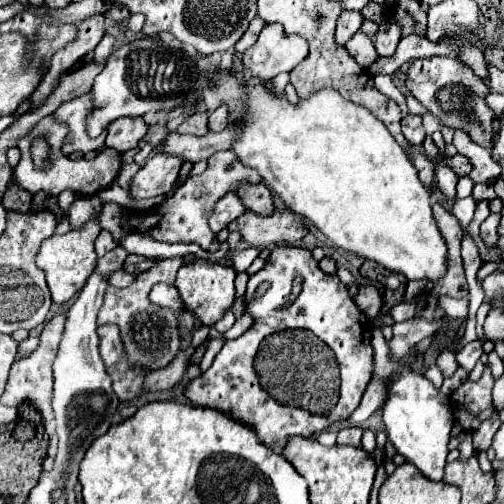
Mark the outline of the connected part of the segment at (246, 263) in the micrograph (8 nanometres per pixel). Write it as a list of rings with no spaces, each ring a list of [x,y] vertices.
[[[246,247],[246,249],[236,249],[236,251],[228,251],[226,257],[232,259],[232,265],[236,271],[246,271],[250,267],[250,263],[258,257],[258,249],[256,247]]]

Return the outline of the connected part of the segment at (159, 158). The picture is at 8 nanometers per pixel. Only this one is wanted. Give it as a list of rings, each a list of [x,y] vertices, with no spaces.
[[[170,153],[152,155],[146,165],[136,173],[130,183],[130,195],[138,199],[148,199],[156,195],[166,195],[178,179],[182,159]]]

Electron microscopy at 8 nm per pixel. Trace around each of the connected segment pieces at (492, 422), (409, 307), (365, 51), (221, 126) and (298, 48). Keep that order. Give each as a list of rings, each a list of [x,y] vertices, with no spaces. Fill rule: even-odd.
[[[498,415],[490,417],[488,421],[484,421],[484,425],[480,425],[480,429],[476,429],[476,433],[472,435],[474,437],[474,449],[476,451],[486,451],[492,443],[492,437],[496,433],[496,429],[500,427],[500,419]]]
[[[402,302],[402,303],[394,306],[390,310],[390,314],[393,317],[395,322],[402,322],[402,321],[411,319],[416,314],[416,304]]]
[[[358,31],[358,33],[346,43],[346,49],[348,49],[348,53],[354,57],[354,61],[356,61],[360,67],[364,67],[364,69],[368,69],[368,67],[378,59],[378,53],[376,53],[376,49],[374,49],[374,41],[372,41],[366,33],[362,33],[362,31]]]
[[[222,104],[214,112],[209,114],[208,127],[213,132],[224,130],[229,123],[228,108]]]
[[[270,23],[270,25],[264,25],[264,29],[258,35],[258,41],[242,55],[242,65],[244,69],[250,71],[252,77],[270,81],[280,73],[290,73],[306,55],[308,55],[308,41],[304,41],[304,37],[286,35],[280,23]]]

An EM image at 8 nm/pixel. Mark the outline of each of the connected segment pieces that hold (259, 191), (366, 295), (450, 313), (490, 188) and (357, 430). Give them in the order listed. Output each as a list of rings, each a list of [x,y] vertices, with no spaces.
[[[244,183],[244,185],[238,185],[234,191],[242,199],[242,203],[248,209],[256,211],[258,215],[272,213],[274,203],[272,203],[272,195],[270,195],[270,191],[268,191],[266,185],[262,185],[262,183],[256,183],[256,185]]]
[[[366,285],[366,287],[358,289],[358,295],[356,295],[354,301],[356,301],[358,309],[364,315],[368,315],[370,319],[374,319],[380,313],[380,309],[382,309],[384,297],[382,297],[382,293],[374,285]]]
[[[449,296],[438,298],[445,315],[454,319],[467,319],[469,315],[469,300],[467,298],[455,299]]]
[[[478,183],[478,185],[474,185],[474,191],[472,191],[472,197],[476,199],[476,201],[482,201],[482,199],[494,199],[496,197],[496,193],[494,193],[494,185],[492,183]]]
[[[348,427],[348,429],[342,429],[338,433],[338,445],[360,445],[362,441],[362,435],[364,435],[364,429],[362,427]]]

